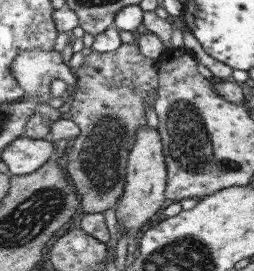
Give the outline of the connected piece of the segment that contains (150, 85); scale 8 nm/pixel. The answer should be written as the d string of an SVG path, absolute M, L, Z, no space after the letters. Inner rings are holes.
M121 43L116 49L110 51L97 52L92 50L88 53L88 55L83 57L80 67L72 70L72 74L75 76L74 93L72 93L72 103L70 103L70 109L68 109L69 114L67 117L69 117L74 124L76 124L79 133L73 138L74 141L72 141L70 149L66 151L66 173L68 173L70 179L72 180L72 187L74 187L74 191L78 194L78 200L82 207L82 211L85 214L102 213L103 211L106 211L106 209L110 209L113 205L116 205L117 201L119 201L121 193L123 192L126 161L128 158L128 152L134 144L134 134L136 134L138 128L142 128L142 126L146 124L146 106L144 104L153 106L153 102L155 101L155 94L157 90L157 62L153 59L140 55L139 50L134 43Z

